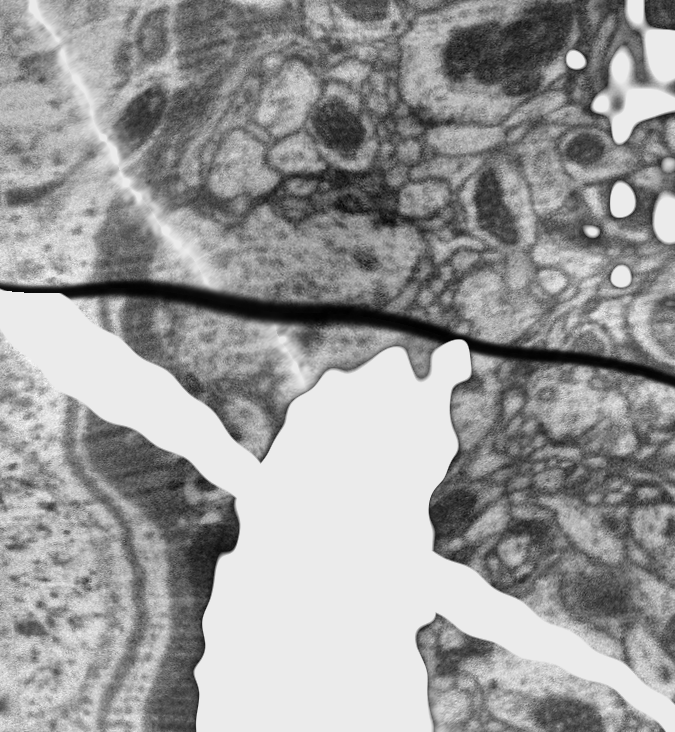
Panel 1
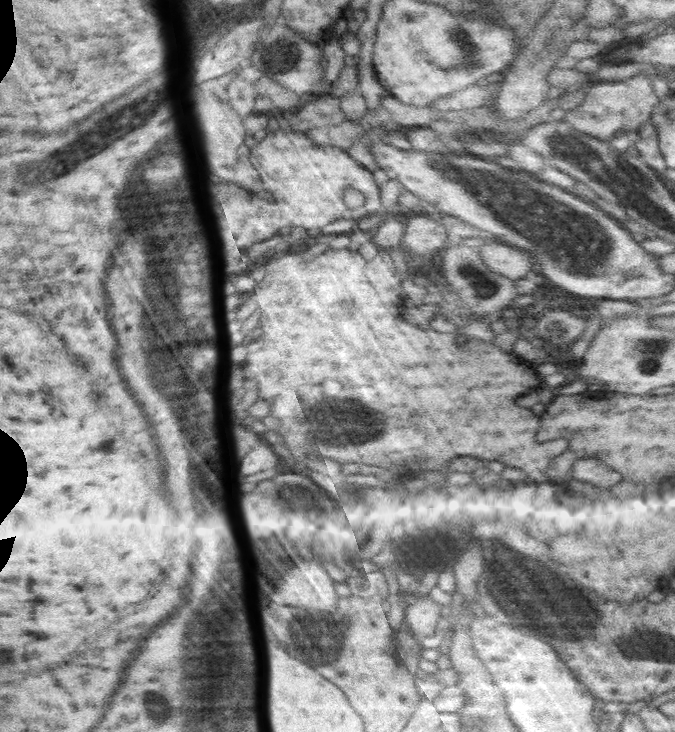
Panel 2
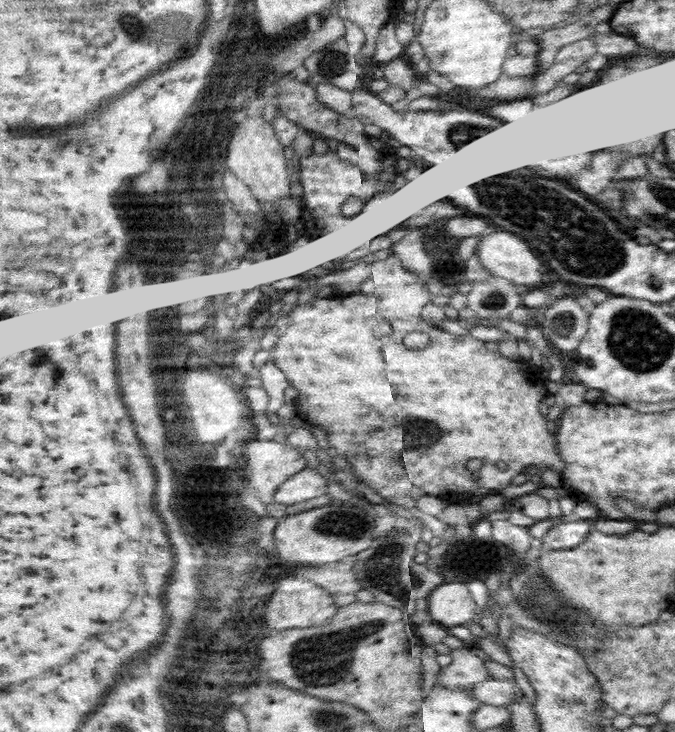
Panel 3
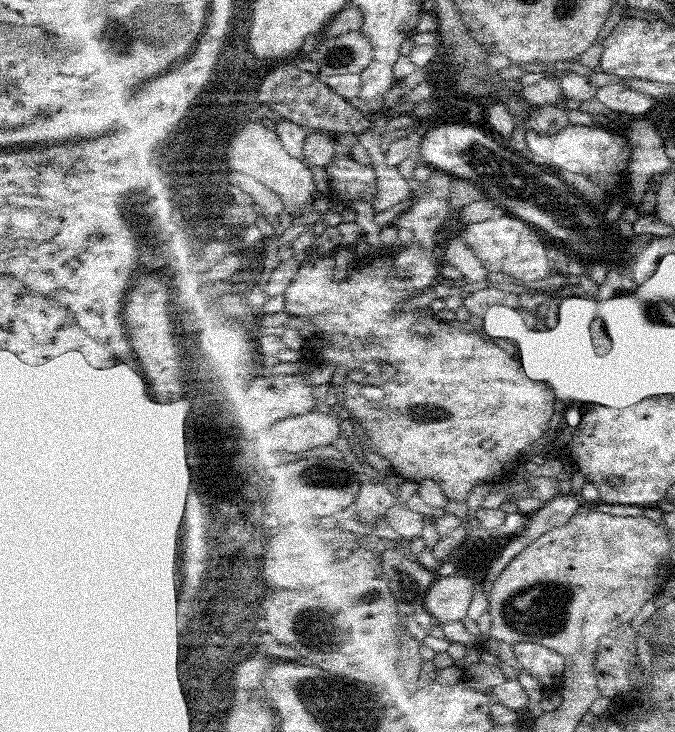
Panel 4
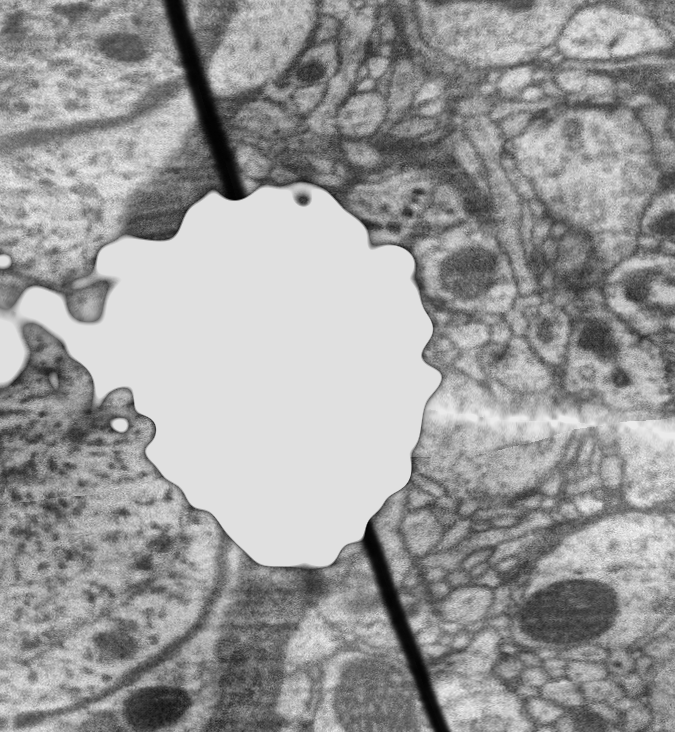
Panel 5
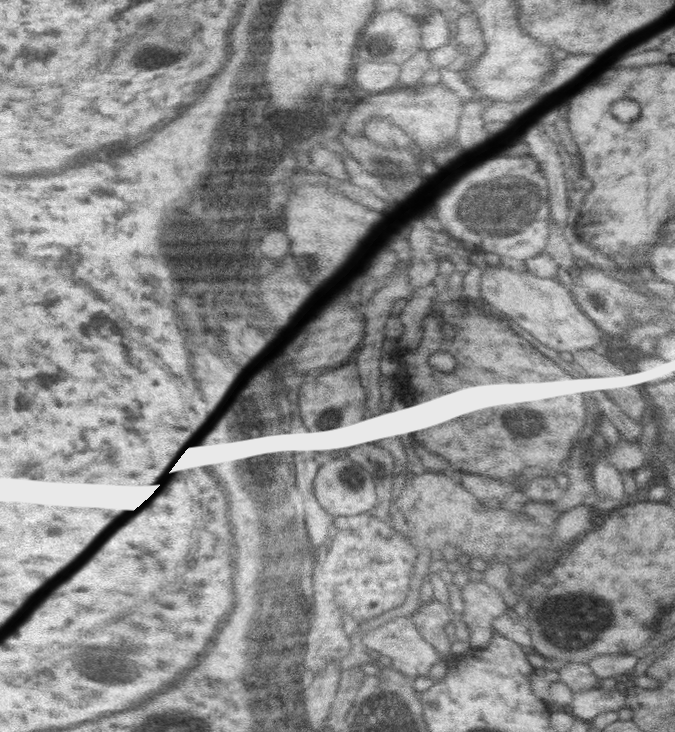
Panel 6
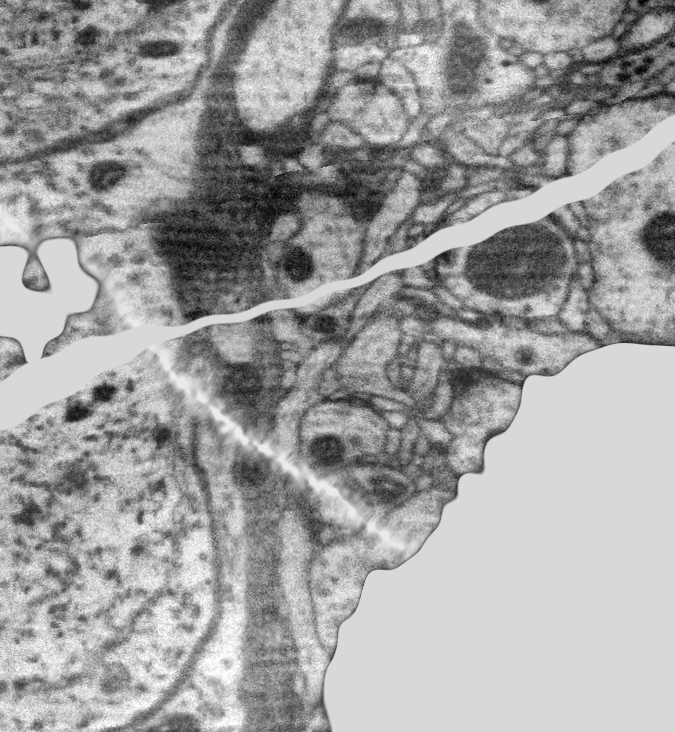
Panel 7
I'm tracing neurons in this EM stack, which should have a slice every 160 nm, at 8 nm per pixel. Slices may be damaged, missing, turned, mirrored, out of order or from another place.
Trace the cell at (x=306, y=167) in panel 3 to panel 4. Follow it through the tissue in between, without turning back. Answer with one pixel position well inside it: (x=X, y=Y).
(x=352, y=181)

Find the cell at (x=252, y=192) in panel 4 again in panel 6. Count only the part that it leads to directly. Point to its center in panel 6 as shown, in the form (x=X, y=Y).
(x=289, y=298)

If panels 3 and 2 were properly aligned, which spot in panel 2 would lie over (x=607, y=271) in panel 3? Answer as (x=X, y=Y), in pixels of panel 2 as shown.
(x=611, y=273)

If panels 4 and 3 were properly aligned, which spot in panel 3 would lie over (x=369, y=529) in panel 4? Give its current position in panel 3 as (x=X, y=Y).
(x=382, y=566)

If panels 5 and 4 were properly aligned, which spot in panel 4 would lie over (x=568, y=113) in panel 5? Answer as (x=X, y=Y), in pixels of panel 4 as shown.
(x=605, y=121)

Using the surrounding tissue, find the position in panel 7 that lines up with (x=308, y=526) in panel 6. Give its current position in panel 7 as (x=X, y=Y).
(x=295, y=535)

